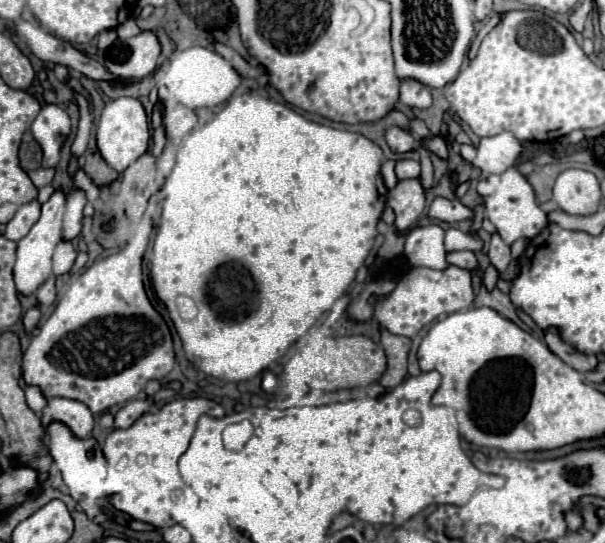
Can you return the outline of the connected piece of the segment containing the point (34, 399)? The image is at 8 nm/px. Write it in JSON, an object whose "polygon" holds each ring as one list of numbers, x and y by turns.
{"polygon":[[26,386,24,392,26,392,26,404,28,404,36,414,40,414,40,410,46,406,46,398,42,396,42,392,40,392,36,386]]}

